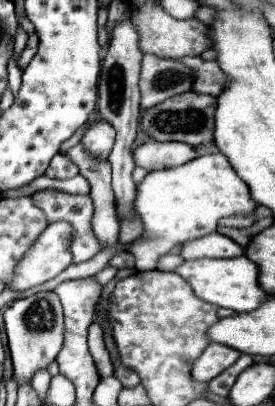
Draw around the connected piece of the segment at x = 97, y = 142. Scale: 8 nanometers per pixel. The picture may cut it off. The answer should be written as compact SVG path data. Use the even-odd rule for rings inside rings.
M97 118L83 134L83 146L87 148L87 152L101 160L109 156L113 144L115 144L115 128L111 128L111 124L107 124L105 120Z

